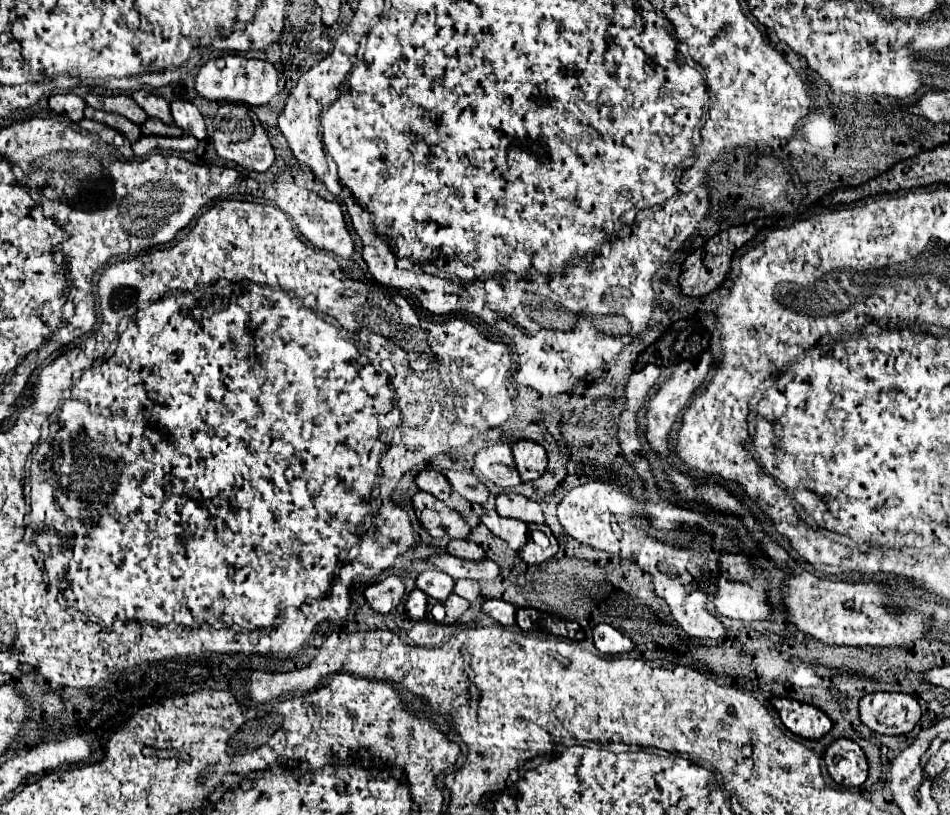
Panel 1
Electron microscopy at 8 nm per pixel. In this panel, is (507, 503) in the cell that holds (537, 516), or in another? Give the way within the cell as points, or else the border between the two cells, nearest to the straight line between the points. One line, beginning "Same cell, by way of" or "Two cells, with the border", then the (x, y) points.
Same cell, by way of (512, 508)

